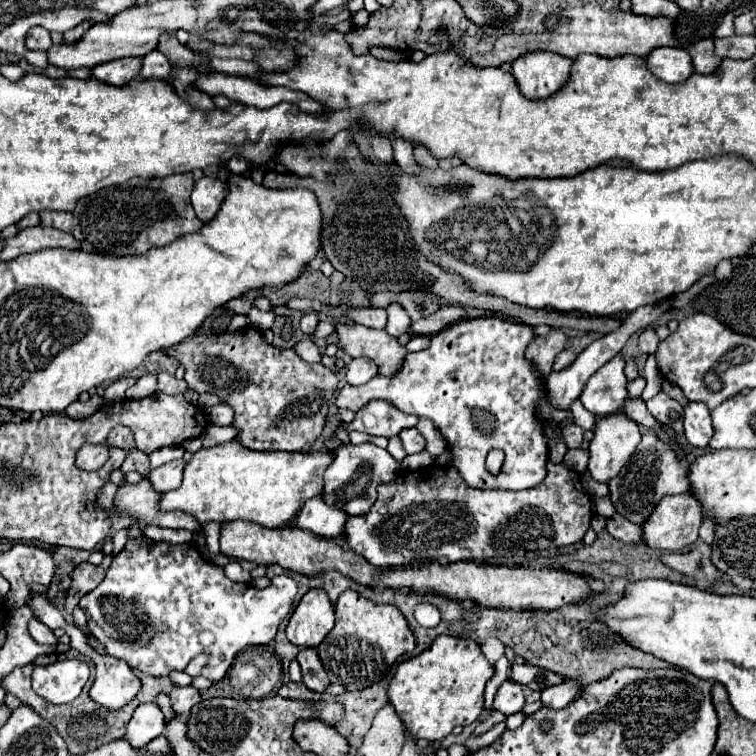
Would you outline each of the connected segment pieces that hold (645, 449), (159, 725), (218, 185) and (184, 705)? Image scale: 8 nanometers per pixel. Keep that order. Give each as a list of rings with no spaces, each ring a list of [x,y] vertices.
[[[645,433],[631,459],[625,463],[619,475],[609,481],[609,499],[615,505],[617,513],[633,523],[643,523],[665,495],[679,495],[689,489],[689,479],[685,473],[687,469],[681,461],[677,461],[673,449],[659,441],[655,433]]]
[[[141,703],[127,725],[125,737],[133,747],[139,749],[157,735],[161,735],[163,731],[165,731],[165,719],[161,709],[155,703]]]
[[[203,177],[195,183],[193,193],[191,193],[191,205],[197,213],[197,217],[207,223],[215,217],[215,213],[219,211],[223,199],[227,195],[227,185],[221,179],[211,179],[211,177]]]
[[[187,685],[187,687],[175,687],[169,693],[169,699],[171,699],[171,707],[175,709],[177,715],[187,715],[193,709],[193,705],[197,705],[201,701],[201,695],[193,685]]]

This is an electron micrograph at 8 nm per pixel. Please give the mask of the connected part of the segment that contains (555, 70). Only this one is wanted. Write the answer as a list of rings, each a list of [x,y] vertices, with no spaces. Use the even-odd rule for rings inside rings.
[[[529,53],[513,63],[513,77],[527,99],[549,99],[571,77],[573,61],[553,53]]]

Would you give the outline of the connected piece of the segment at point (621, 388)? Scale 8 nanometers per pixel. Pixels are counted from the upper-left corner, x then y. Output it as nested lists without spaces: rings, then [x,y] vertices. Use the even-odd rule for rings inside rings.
[[[617,355],[587,381],[581,393],[581,403],[585,409],[597,417],[607,417],[621,411],[621,405],[627,399],[627,377],[623,367],[625,361]]]

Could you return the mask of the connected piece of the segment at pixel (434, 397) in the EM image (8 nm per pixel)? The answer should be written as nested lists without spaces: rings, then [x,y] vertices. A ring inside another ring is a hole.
[[[479,317],[479,319],[465,319],[465,321],[459,321],[455,325],[449,325],[445,327],[443,331],[439,331],[437,335],[431,337],[431,345],[423,351],[417,351],[417,353],[407,353],[407,357],[403,359],[403,365],[401,369],[391,375],[391,377],[385,377],[385,375],[375,375],[367,385],[361,385],[361,387],[353,387],[353,385],[345,385],[343,391],[339,393],[339,397],[335,399],[335,403],[341,407],[341,409],[351,409],[351,411],[359,411],[367,401],[371,399],[387,399],[389,403],[393,403],[397,409],[401,409],[403,413],[413,413],[417,417],[427,417],[435,423],[435,427],[439,429],[439,433],[443,435],[443,439],[447,441],[447,449],[449,453],[453,455],[453,461],[451,465],[459,471],[461,479],[473,487],[473,489],[495,489],[495,491],[519,491],[519,489],[531,489],[535,485],[539,485],[545,475],[547,475],[547,461],[549,461],[549,439],[547,439],[547,433],[545,433],[545,421],[537,415],[537,409],[535,405],[541,401],[541,399],[547,399],[549,397],[549,391],[547,391],[547,385],[545,381],[541,379],[541,373],[537,369],[537,365],[533,361],[527,361],[525,359],[525,349],[527,345],[535,339],[535,331],[533,327],[525,325],[525,323],[509,323],[505,319],[499,319],[499,317]],[[491,449],[501,449],[505,453],[505,463],[499,471],[499,475],[493,475],[487,471],[485,467],[485,457]]]

